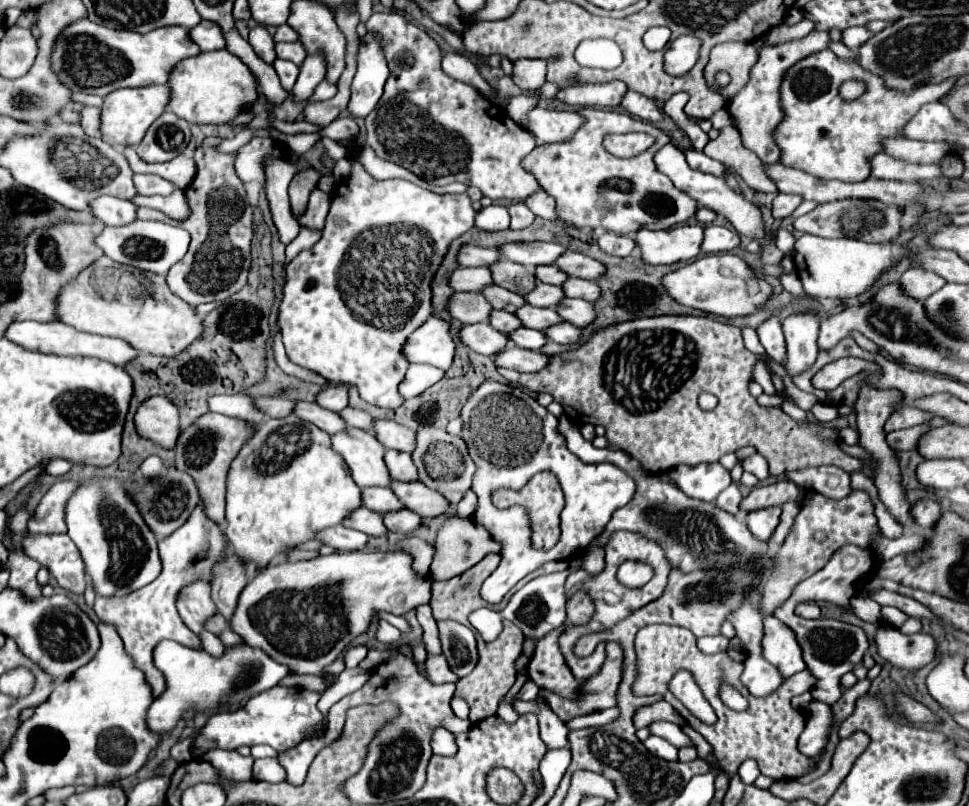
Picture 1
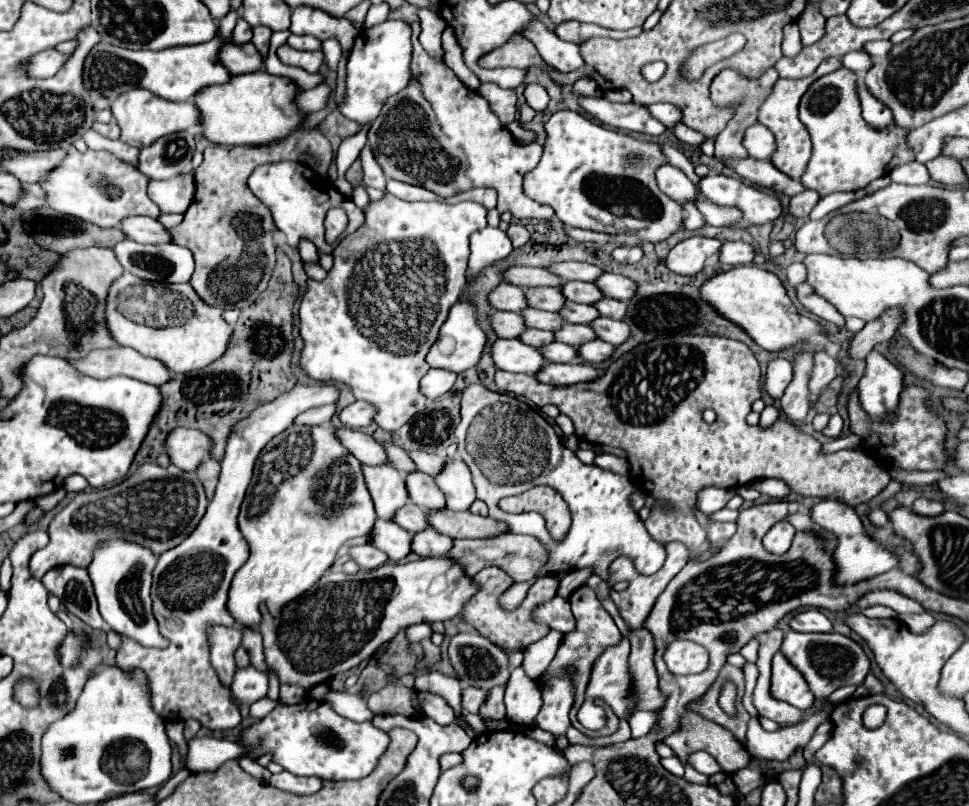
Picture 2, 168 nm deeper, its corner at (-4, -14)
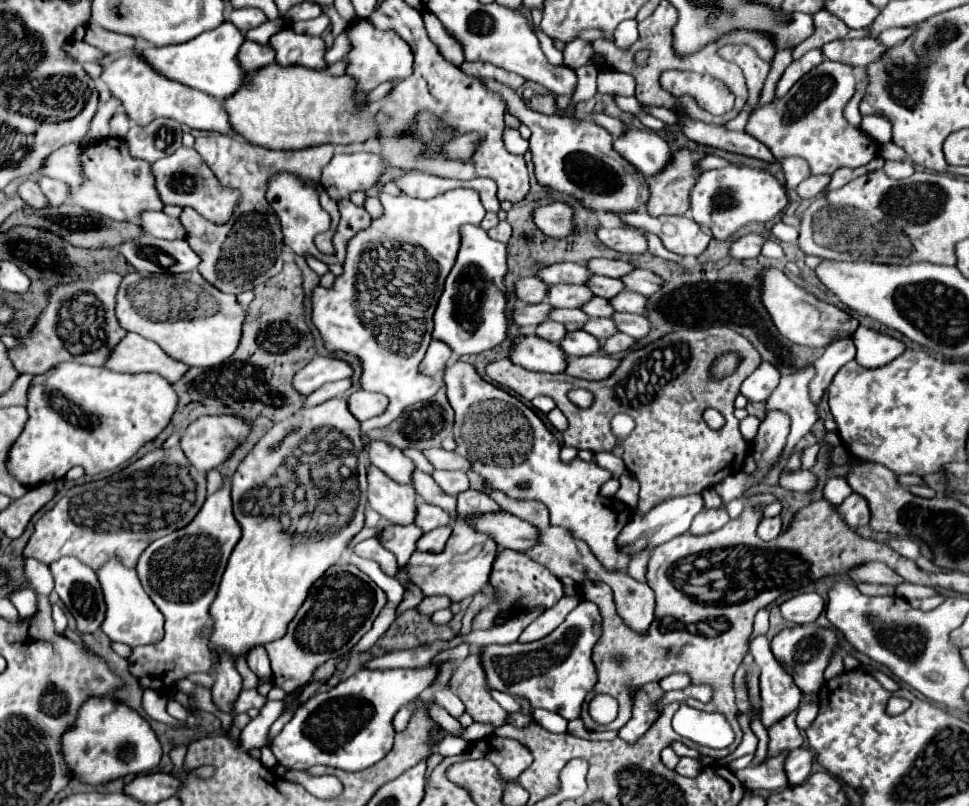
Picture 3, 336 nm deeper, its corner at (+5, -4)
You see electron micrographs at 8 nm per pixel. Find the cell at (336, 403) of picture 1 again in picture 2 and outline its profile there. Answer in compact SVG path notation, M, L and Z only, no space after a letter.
M357 400L339 412L339 420L347 428L369 426L373 422L373 406L365 404L363 400Z

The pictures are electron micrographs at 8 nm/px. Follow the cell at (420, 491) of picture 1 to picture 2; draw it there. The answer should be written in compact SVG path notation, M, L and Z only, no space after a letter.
M429 510L427 522L437 532L451 536L451 538L485 538L505 532L505 524L497 524L495 520L475 516L467 512L453 512L453 510Z

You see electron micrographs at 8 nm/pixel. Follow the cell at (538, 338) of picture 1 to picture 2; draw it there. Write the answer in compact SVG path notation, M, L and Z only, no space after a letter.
M551 342L541 348L541 354L549 362L573 362L577 358L577 348L561 342Z

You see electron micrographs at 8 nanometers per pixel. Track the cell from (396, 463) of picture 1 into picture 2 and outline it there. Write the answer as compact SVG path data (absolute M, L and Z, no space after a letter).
M411 472L405 478L405 486L409 492L409 500L413 500L421 508L441 510L445 508L445 496L441 496L441 490L433 482L433 478L425 472Z

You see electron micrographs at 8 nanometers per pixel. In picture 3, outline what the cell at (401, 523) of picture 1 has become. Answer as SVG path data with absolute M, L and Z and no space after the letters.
M442 526L442 528L436 528L432 532L426 532L420 540L418 540L418 550L420 552L430 552L430 554L438 554L444 550L448 538L450 538L450 532L452 528L450 526Z

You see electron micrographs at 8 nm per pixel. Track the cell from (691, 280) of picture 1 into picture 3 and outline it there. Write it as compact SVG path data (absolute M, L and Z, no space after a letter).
M776 268L764 270L764 306L768 306L768 312L772 314L772 320L776 322L780 334L784 334L788 340L796 344L810 348L826 348L828 342L852 336L860 326L858 320L852 318L848 312L818 300L814 294L800 288L784 272Z

